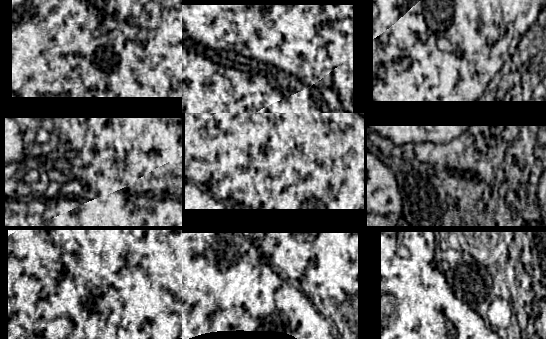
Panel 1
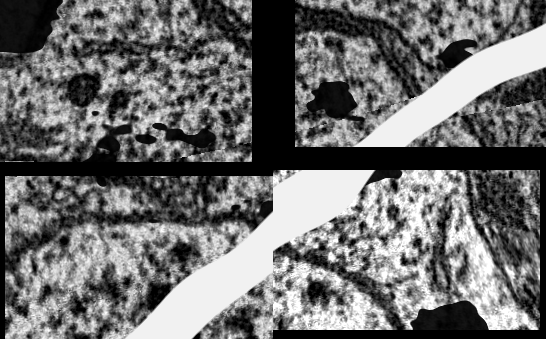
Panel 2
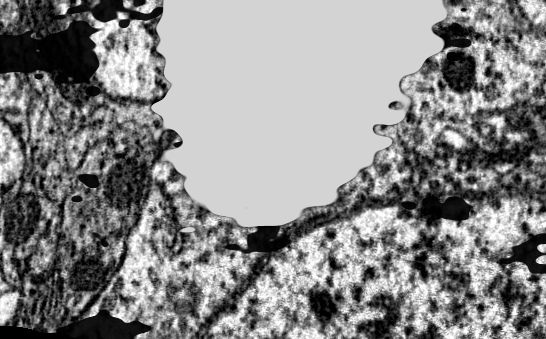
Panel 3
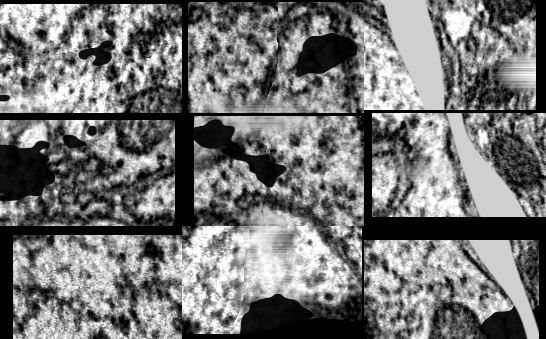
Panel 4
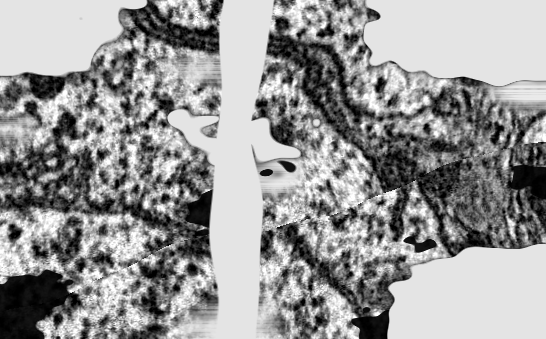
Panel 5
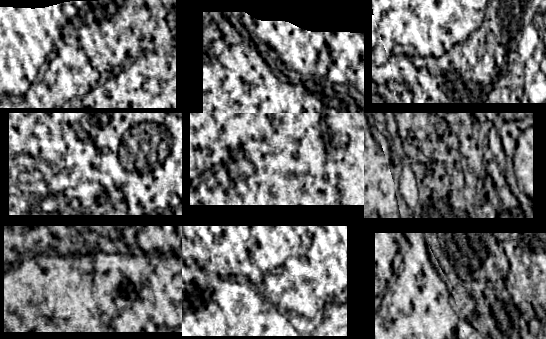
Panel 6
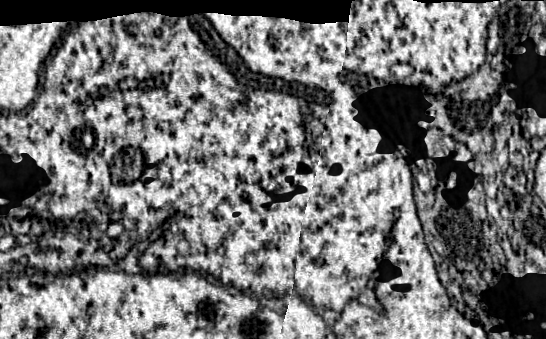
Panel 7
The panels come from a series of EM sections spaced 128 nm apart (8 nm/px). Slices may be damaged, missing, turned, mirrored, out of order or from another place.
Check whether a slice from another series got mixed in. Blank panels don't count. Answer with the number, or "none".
none

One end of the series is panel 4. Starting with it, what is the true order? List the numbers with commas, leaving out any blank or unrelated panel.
4, 6, 7, 2, 3, 5, 1

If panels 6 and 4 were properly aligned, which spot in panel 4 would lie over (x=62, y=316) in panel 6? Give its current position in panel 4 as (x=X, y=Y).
(x=90, y=276)

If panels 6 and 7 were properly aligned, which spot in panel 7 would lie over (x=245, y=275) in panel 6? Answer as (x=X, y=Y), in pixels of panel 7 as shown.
(x=258, y=287)

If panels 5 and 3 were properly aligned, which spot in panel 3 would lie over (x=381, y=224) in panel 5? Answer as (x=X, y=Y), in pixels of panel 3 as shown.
(x=190, y=238)

